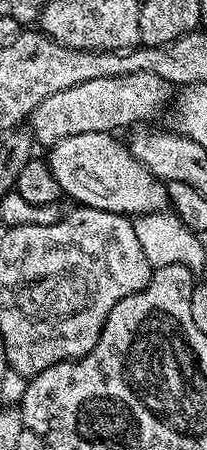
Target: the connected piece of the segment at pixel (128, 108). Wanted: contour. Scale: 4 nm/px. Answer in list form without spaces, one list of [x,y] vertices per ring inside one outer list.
[[[129,72],[116,78],[101,80],[85,80],[73,88],[64,88],[61,92],[53,92],[53,96],[45,96],[29,117],[29,129],[32,138],[40,147],[50,148],[66,137],[87,132],[112,133],[119,132],[122,126],[134,127],[136,124],[147,124],[150,118],[155,118],[163,110],[163,105],[173,98],[173,87],[170,82],[161,80],[161,76],[153,76],[153,72]]]

